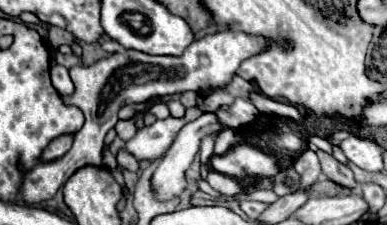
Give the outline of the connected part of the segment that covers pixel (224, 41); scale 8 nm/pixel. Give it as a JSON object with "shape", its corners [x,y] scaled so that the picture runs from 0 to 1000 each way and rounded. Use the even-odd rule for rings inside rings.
{"shape":[[[563,138],[548,156],[532,156],[522,173],[501,173],[496,200],[465,244],[465,253],[434,253],[434,244],[372,244],[346,218],[310,218],[274,262],[258,262],[253,280],[233,298],[186,298],[181,342],[196,387],[196,404],[181,431],[165,431],[171,458],[196,467],[222,538],[212,573],[191,600],[186,662],[140,716],[109,716],[88,751],[62,769],[57,804],[57,884],[67,902],[103,902],[129,884],[165,813],[171,796],[217,733],[264,733],[264,644],[269,600],[279,573],[289,573],[305,538],[305,484],[320,458],[357,458],[377,449],[398,422],[434,422],[434,413],[475,413],[475,404],[532,404],[532,396],[574,396],[599,360],[610,333],[610,307],[625,271],[641,253],[656,253],[661,236],[682,236],[703,209],[749,218],[749,191],[724,173],[693,173],[672,156],[641,156],[625,138]]]}

